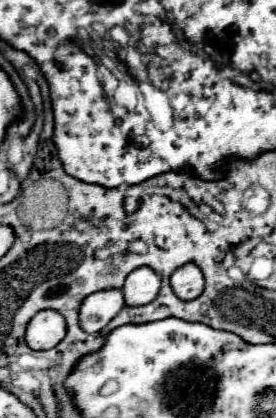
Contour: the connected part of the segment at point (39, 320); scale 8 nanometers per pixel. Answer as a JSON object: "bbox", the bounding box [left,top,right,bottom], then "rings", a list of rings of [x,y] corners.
{"bbox":[25,310,65,350],"rings":[[[55,310],[37,312],[25,332],[25,342],[33,350],[51,350],[65,338],[65,318]]]}

